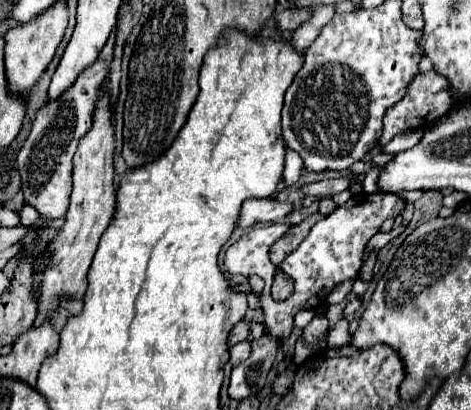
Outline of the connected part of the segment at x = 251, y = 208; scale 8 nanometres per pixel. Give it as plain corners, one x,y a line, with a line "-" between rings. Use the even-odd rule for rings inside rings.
248,199
242,205
242,215
240,215
240,227
248,229
254,227
256,223
272,223
284,219
292,211
292,203
280,203
276,199

